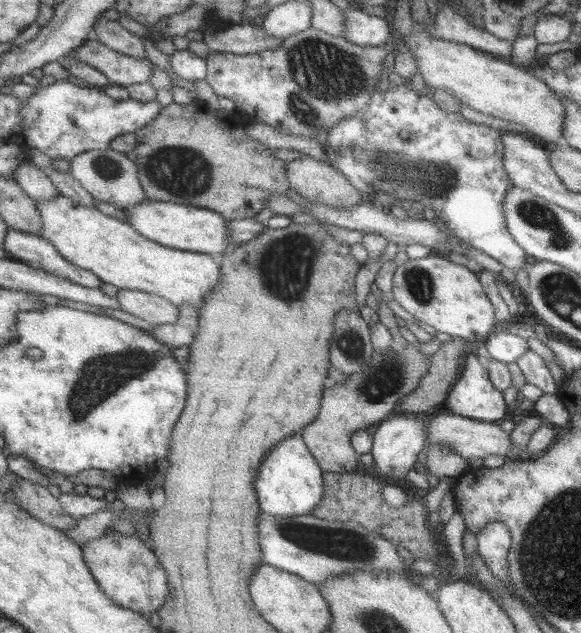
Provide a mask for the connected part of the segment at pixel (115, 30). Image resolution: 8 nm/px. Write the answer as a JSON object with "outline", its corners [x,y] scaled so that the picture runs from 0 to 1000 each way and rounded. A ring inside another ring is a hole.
{"outline":[[[177,30],[165,38],[164,58],[176,62],[186,73],[231,92],[255,92],[251,66],[231,51],[210,43],[203,32]]]}

